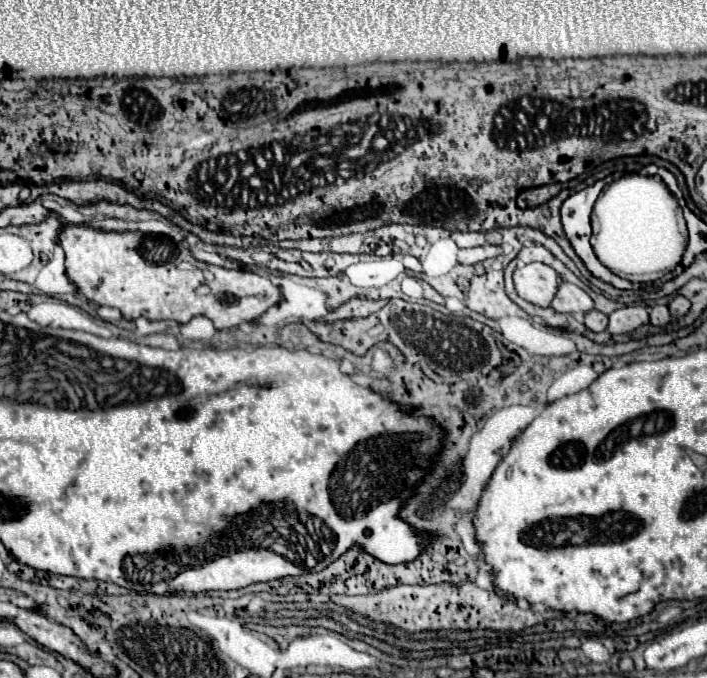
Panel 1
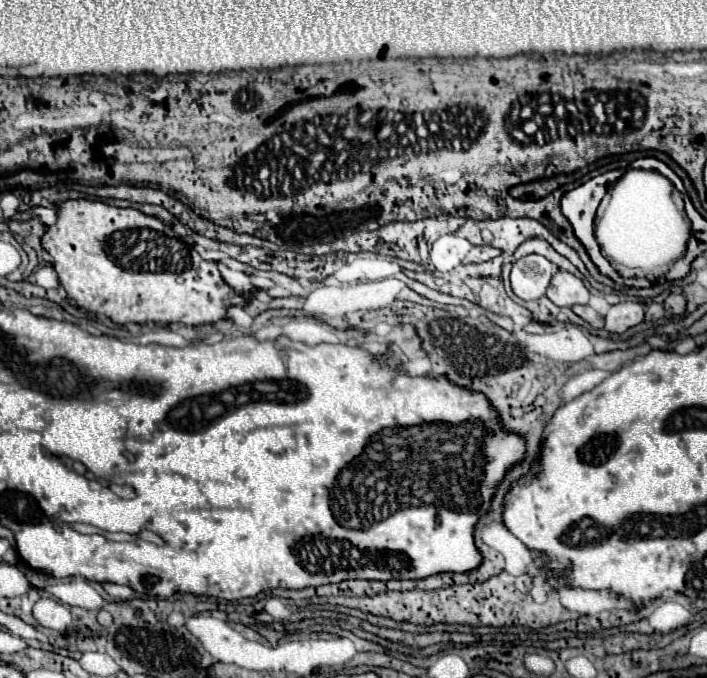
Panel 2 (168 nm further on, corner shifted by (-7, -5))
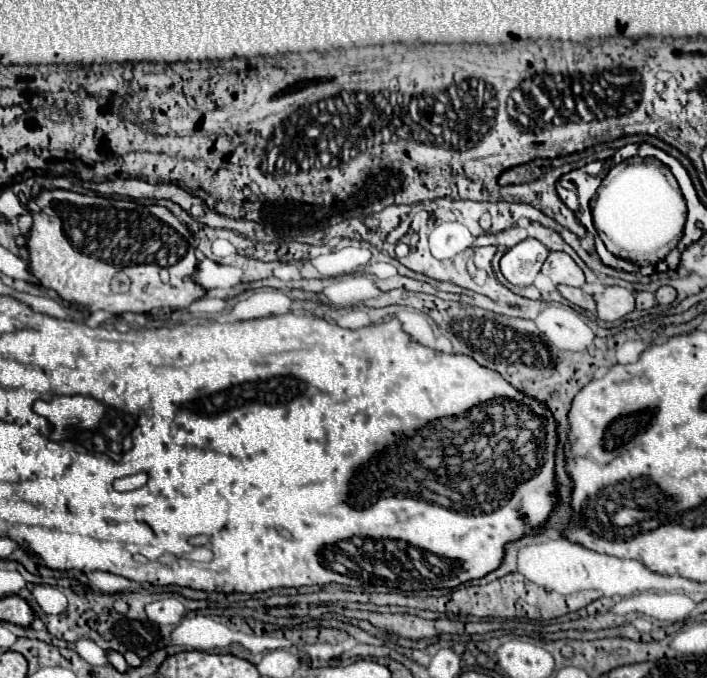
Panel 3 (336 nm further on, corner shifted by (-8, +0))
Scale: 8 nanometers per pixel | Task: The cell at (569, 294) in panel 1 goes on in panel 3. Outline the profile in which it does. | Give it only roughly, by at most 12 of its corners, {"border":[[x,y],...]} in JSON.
{"border":[[561,251],[543,263],[553,285],[583,287],[579,265]]}

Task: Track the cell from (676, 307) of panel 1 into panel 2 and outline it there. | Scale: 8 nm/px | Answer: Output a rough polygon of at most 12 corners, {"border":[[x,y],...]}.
{"border":[[668,294],[664,300],[666,316],[682,316],[686,298],[682,294]]}

